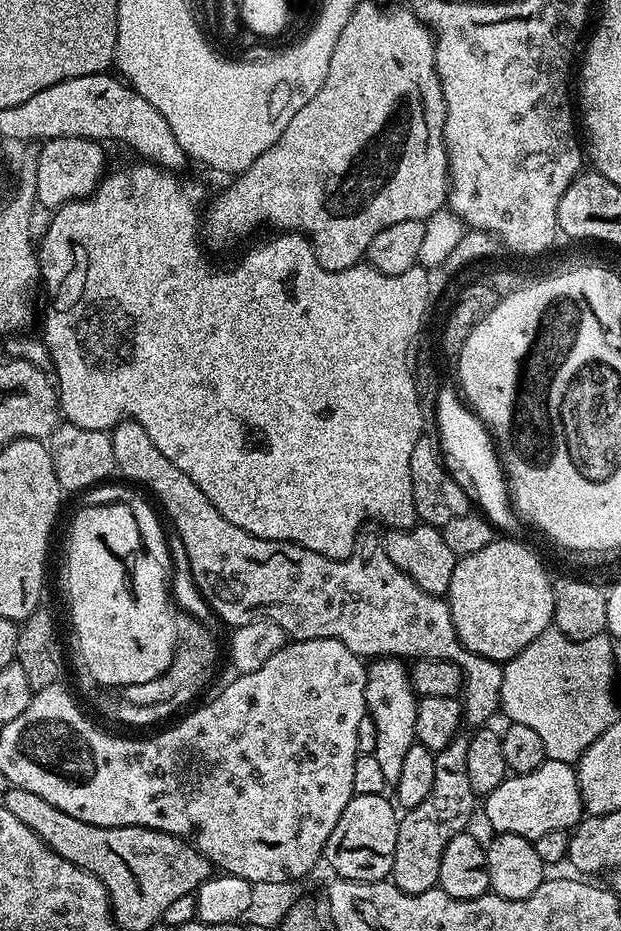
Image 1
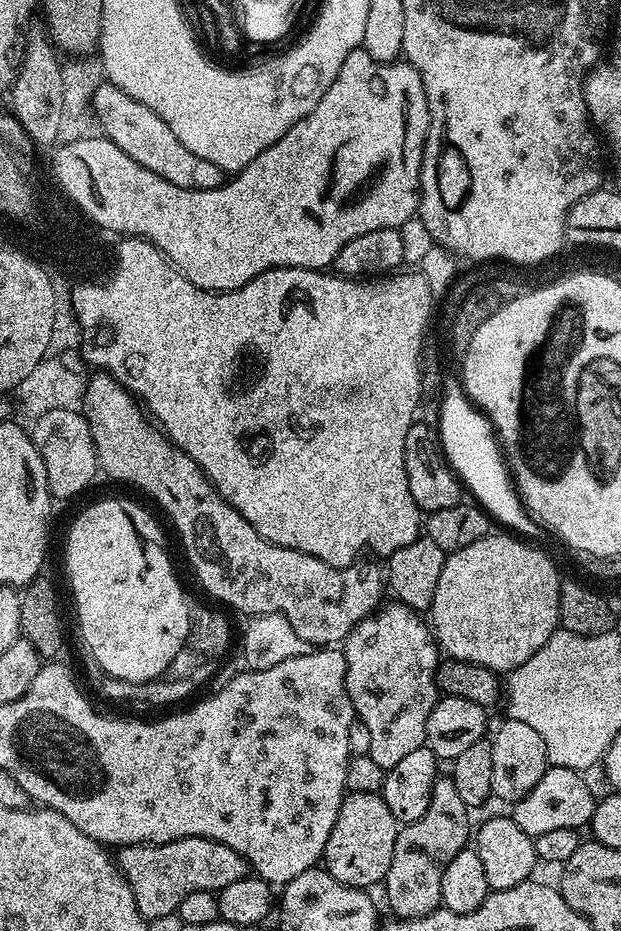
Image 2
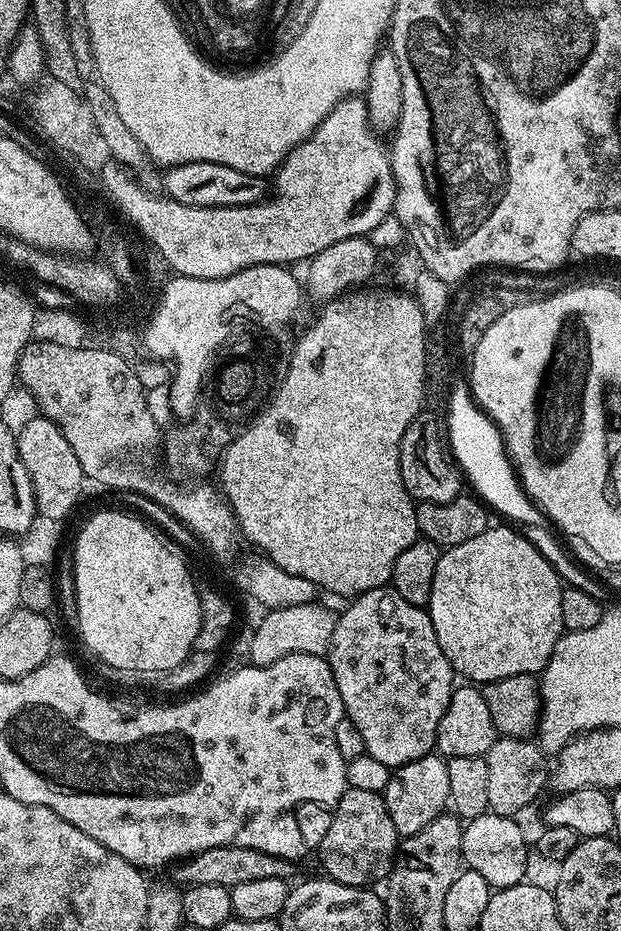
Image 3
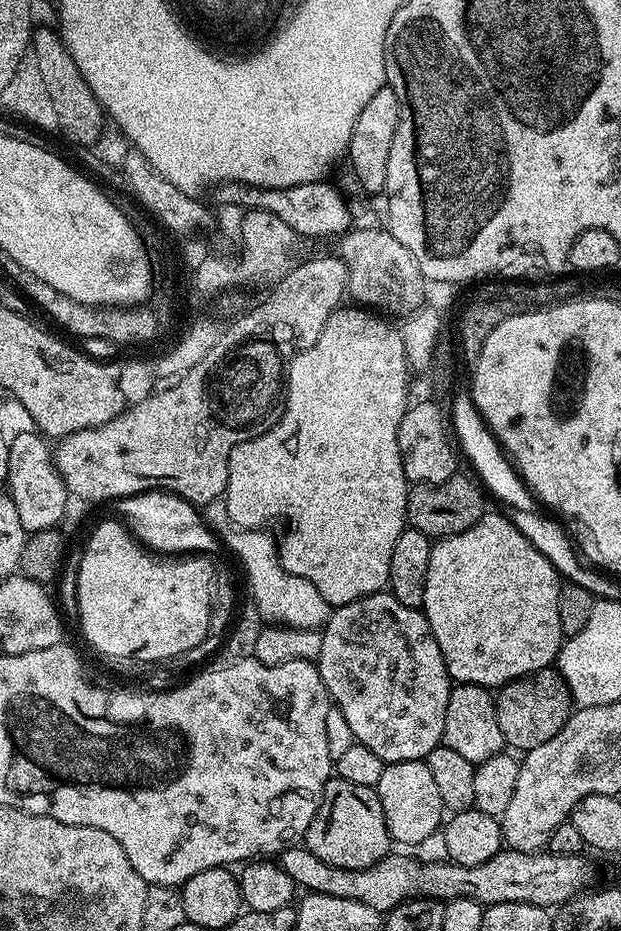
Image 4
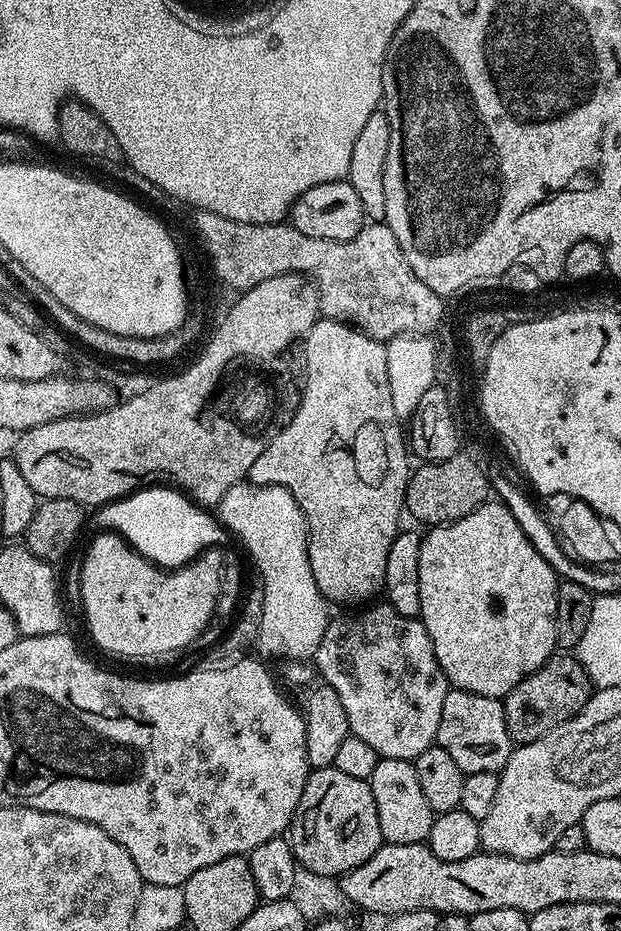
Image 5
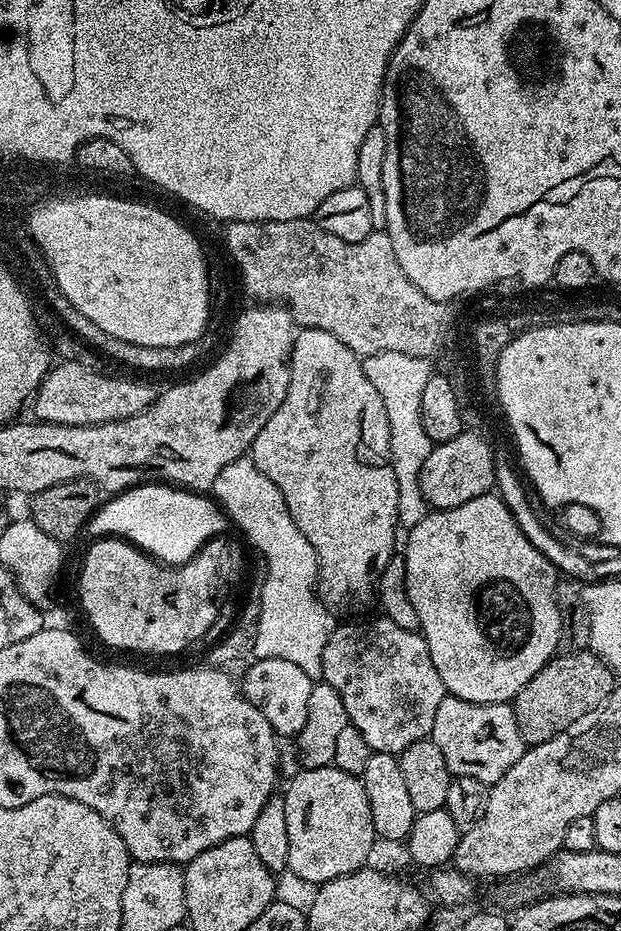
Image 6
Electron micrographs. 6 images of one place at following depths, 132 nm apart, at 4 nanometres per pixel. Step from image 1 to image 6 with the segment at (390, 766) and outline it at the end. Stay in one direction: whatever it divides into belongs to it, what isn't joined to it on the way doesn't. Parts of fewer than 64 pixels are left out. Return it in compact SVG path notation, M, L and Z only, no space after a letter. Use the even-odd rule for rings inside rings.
M383 614L377 615L377 617L377 620L357 619L360 620L357 624L340 622L333 627L330 638L322 650L322 680L323 683L334 686L334 690L338 690L338 698L342 698L342 706L346 706L348 723L355 726L362 733L362 738L366 738L366 746L370 746L373 752L398 754L402 750L406 750L406 746L431 737L432 727L434 726L434 713L438 710L438 702L442 702L442 698L446 693L442 678L438 678L438 670L434 670L434 658L430 658L430 646L426 646L423 635L419 631L402 630L402 626L398 626L398 622L390 622L388 617Z

